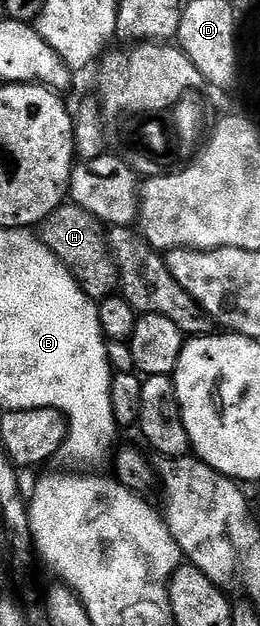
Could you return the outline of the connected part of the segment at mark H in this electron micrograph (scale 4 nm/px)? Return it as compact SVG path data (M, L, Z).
M75 205L57 207L42 220L40 238L44 245L48 245L48 249L52 249L52 253L56 253L58 260L68 269L68 273L72 273L89 299L101 301L119 290L118 270L110 255L108 235L98 217Z

